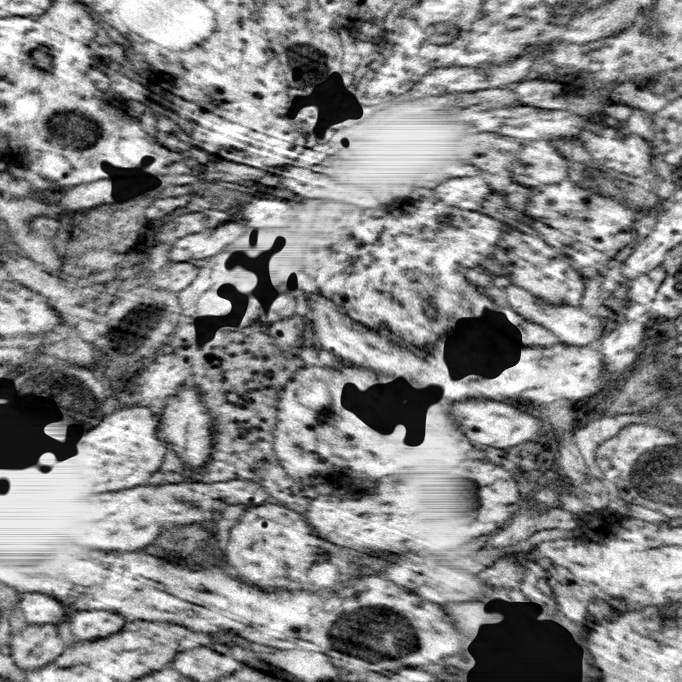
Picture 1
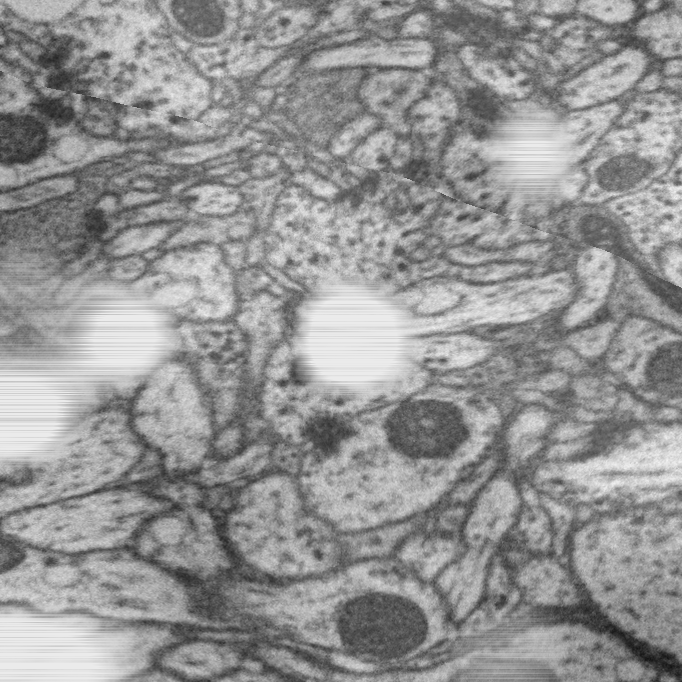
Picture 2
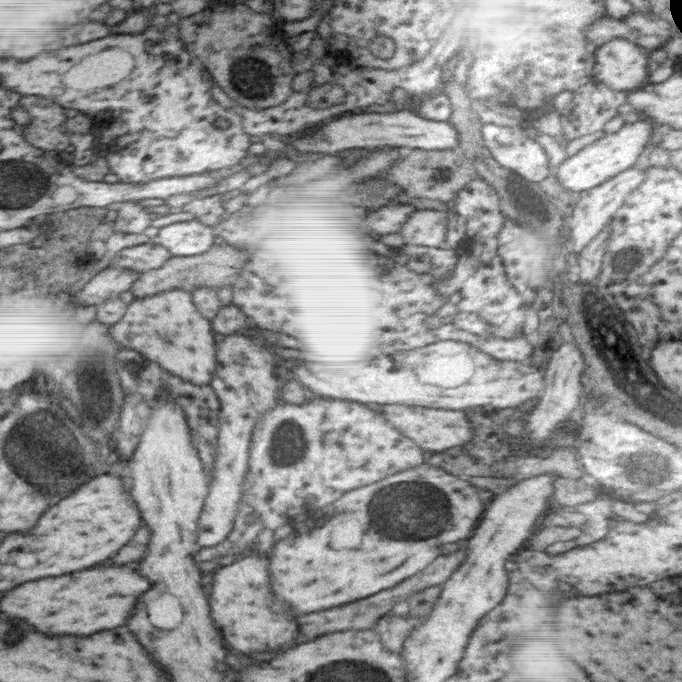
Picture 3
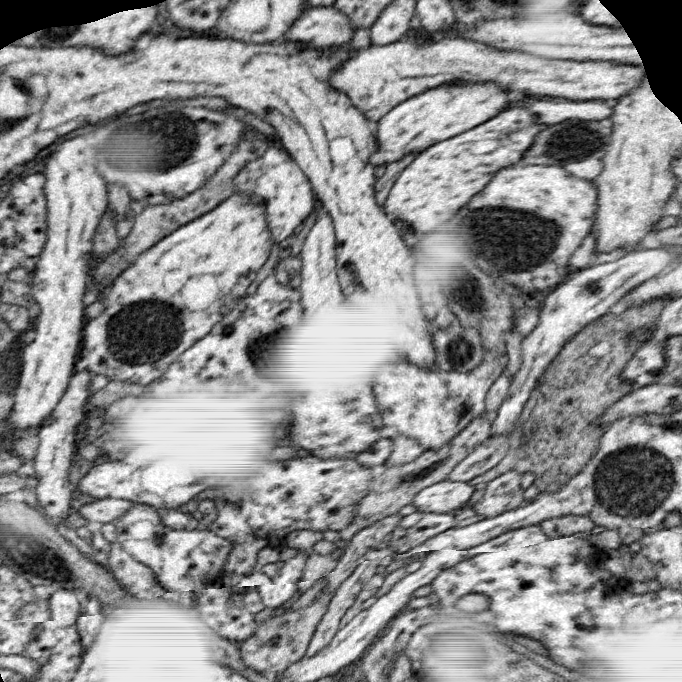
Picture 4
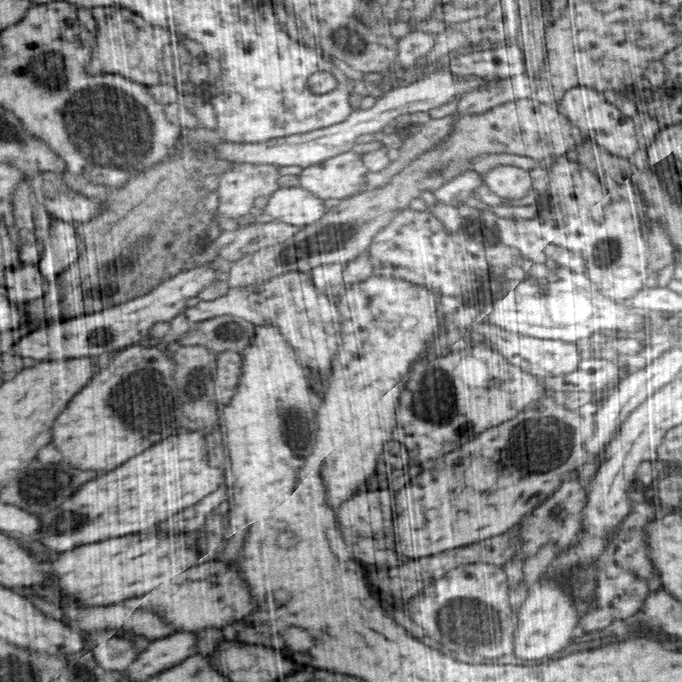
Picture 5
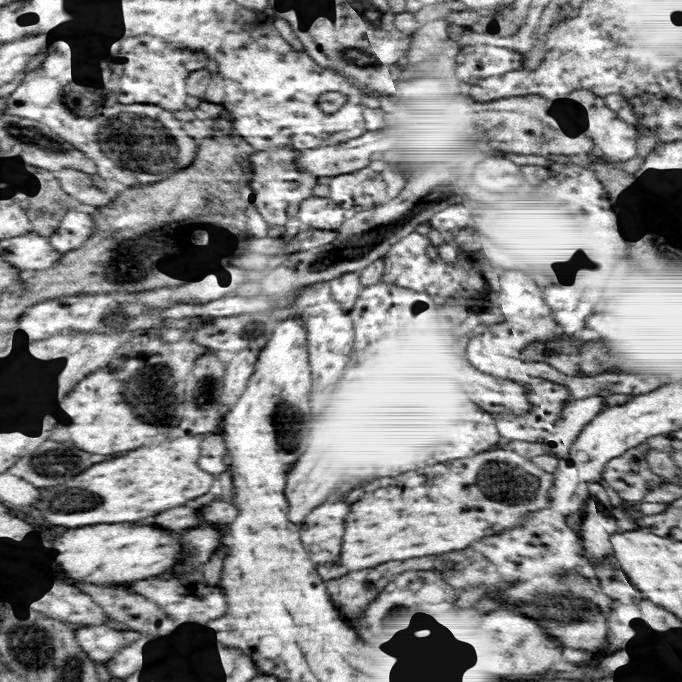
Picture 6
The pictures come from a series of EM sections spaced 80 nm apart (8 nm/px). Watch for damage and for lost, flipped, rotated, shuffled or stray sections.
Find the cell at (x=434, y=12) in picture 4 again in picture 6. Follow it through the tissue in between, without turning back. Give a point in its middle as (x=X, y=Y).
(x=102, y=642)

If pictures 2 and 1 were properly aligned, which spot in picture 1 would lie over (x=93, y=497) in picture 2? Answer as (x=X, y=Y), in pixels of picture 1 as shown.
(x=115, y=498)

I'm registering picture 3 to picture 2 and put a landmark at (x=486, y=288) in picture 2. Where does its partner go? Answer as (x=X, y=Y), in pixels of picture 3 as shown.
(x=489, y=364)

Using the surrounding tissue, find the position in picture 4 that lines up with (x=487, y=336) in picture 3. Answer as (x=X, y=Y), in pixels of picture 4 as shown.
(x=148, y=516)

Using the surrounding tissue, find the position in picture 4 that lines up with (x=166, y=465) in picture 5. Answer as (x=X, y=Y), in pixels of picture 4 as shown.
(x=443, y=193)

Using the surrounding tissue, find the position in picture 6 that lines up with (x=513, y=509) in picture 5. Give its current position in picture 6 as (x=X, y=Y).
(x=475, y=531)

